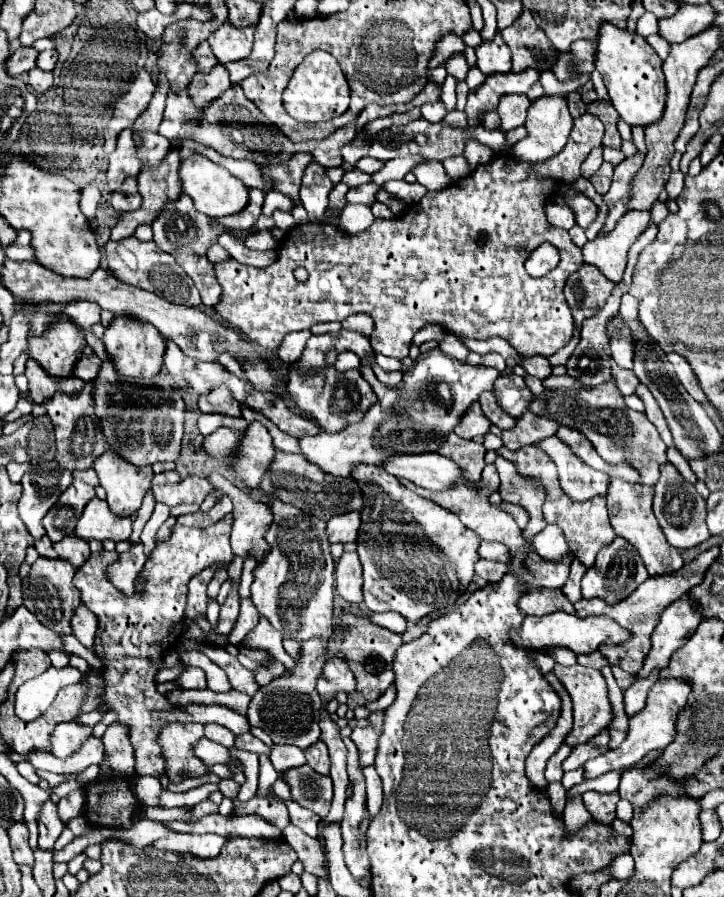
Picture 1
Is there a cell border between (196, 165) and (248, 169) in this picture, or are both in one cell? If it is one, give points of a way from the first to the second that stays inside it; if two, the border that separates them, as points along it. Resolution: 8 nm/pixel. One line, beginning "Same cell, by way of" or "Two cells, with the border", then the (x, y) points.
Two cells, with the border (200, 154), (229, 170), (230, 174), (242, 180), (249, 189)

